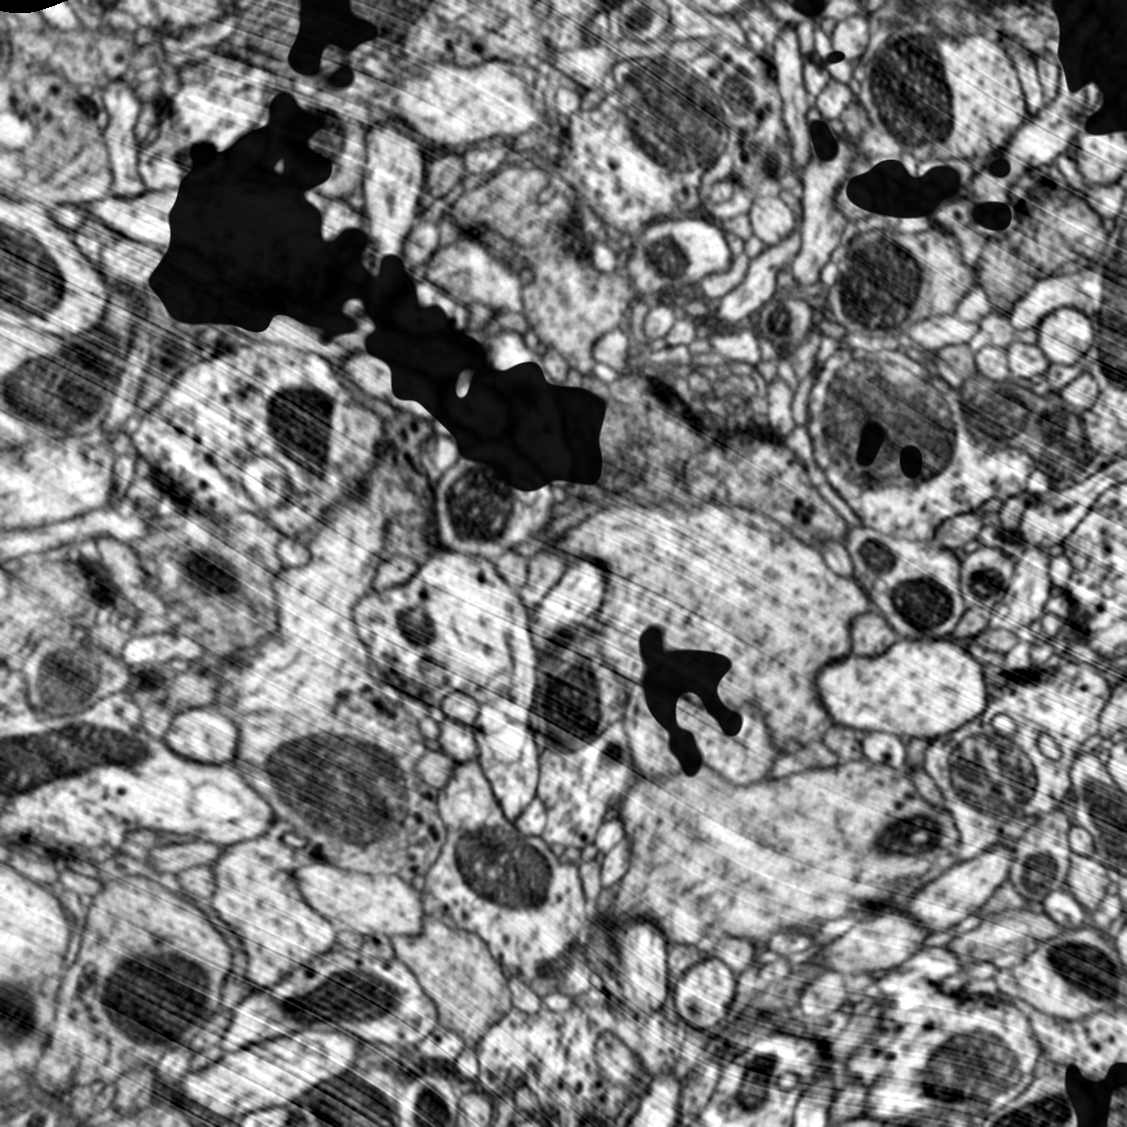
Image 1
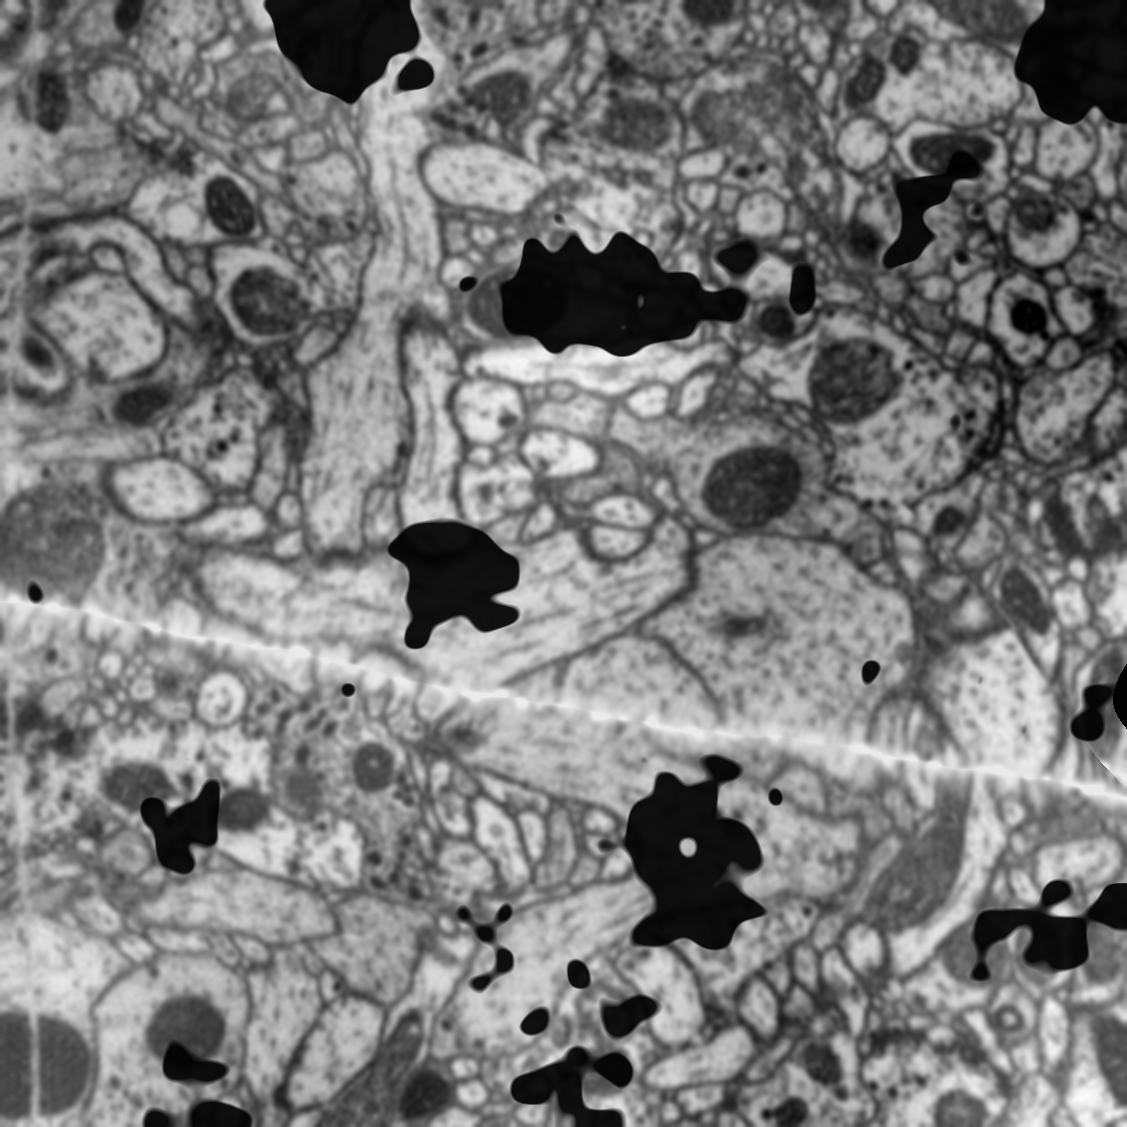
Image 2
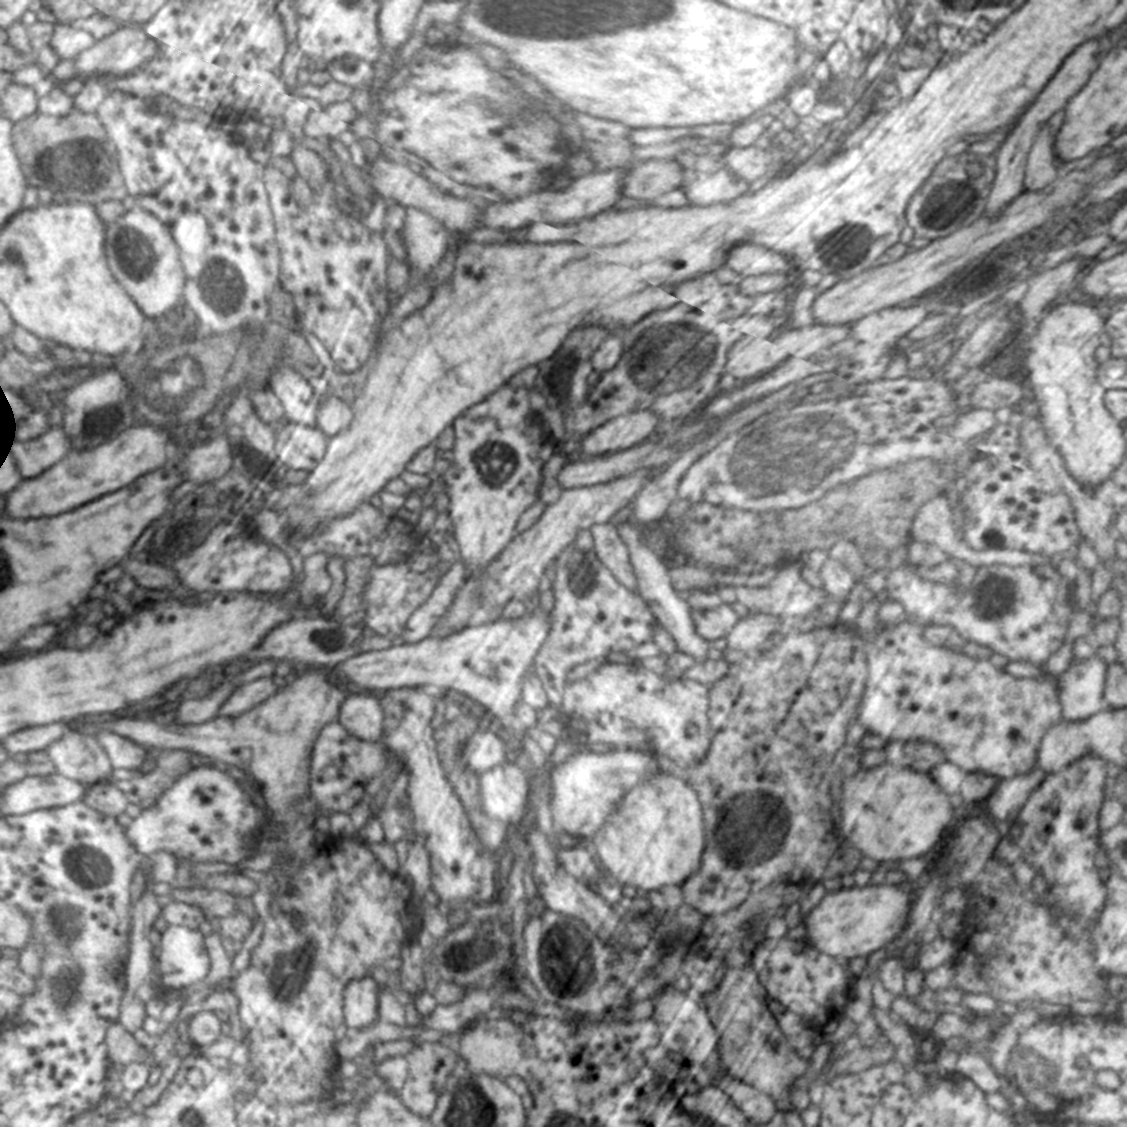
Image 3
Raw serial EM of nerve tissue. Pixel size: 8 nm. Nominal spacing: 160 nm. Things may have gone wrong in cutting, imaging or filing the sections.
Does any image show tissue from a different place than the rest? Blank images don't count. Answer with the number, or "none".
3

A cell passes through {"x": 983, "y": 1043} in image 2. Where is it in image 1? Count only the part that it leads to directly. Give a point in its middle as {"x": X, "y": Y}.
{"x": 999, "y": 777}

